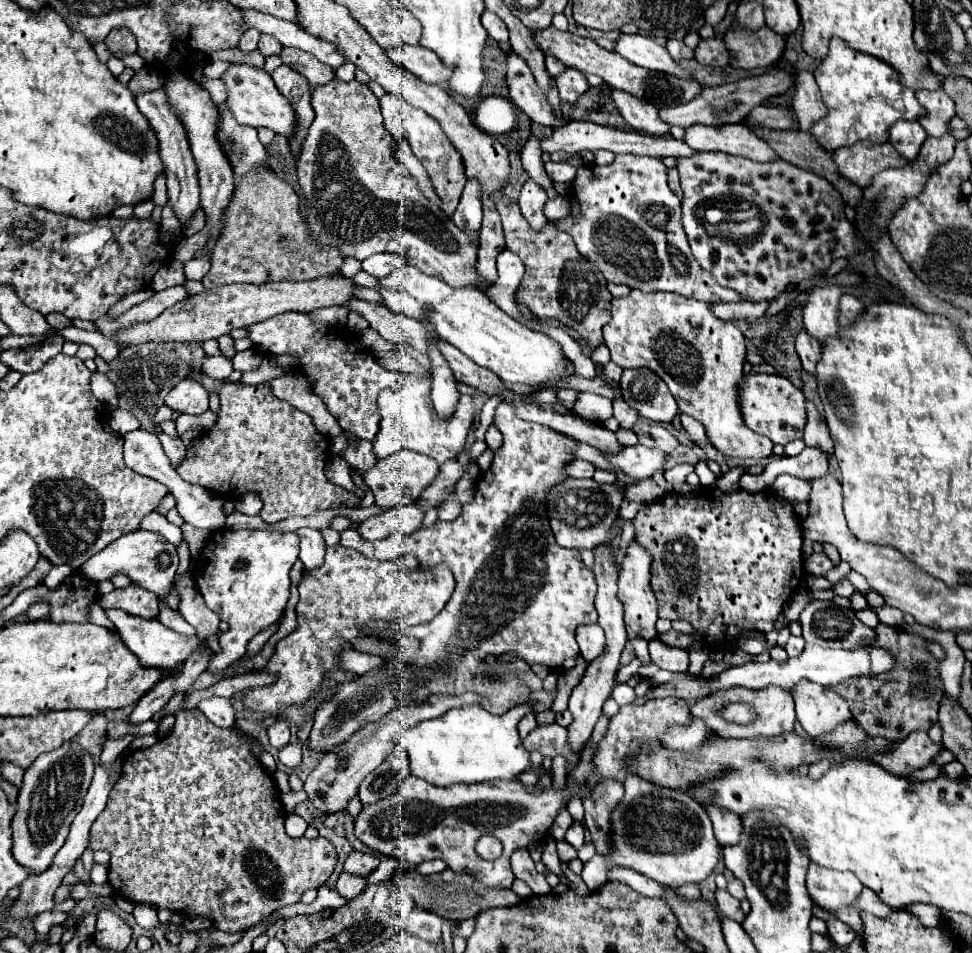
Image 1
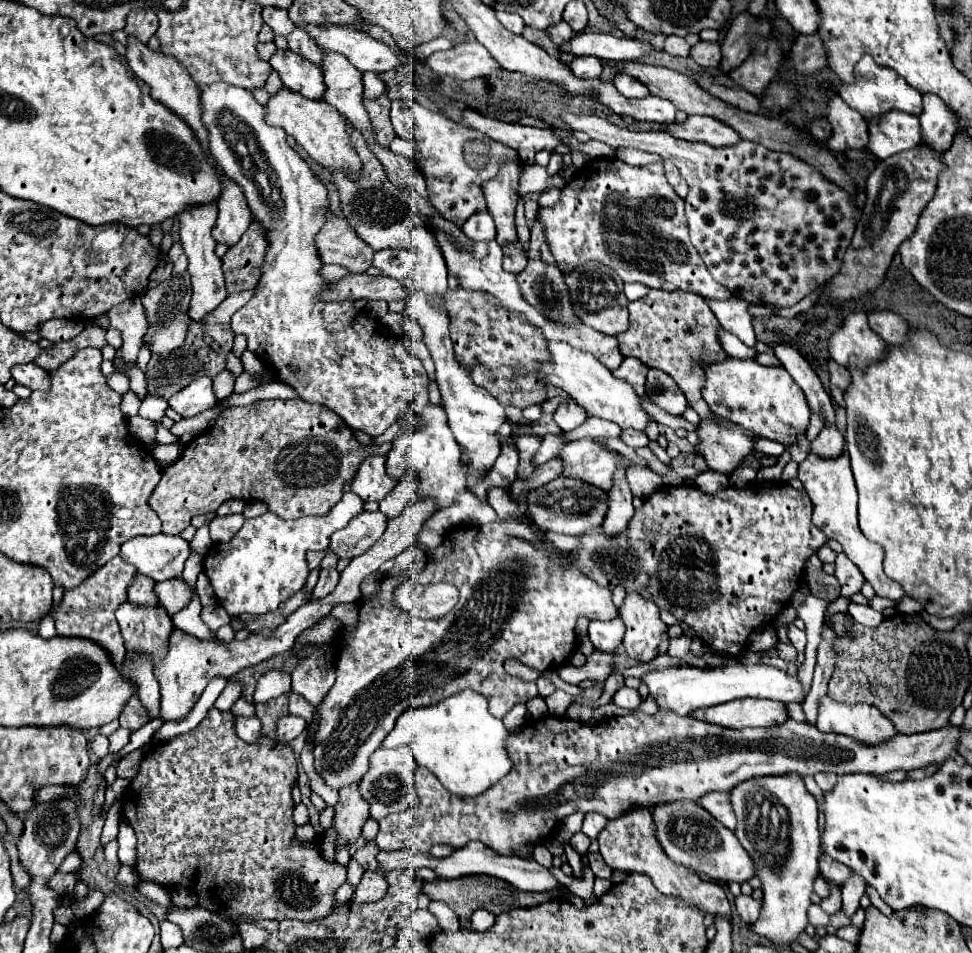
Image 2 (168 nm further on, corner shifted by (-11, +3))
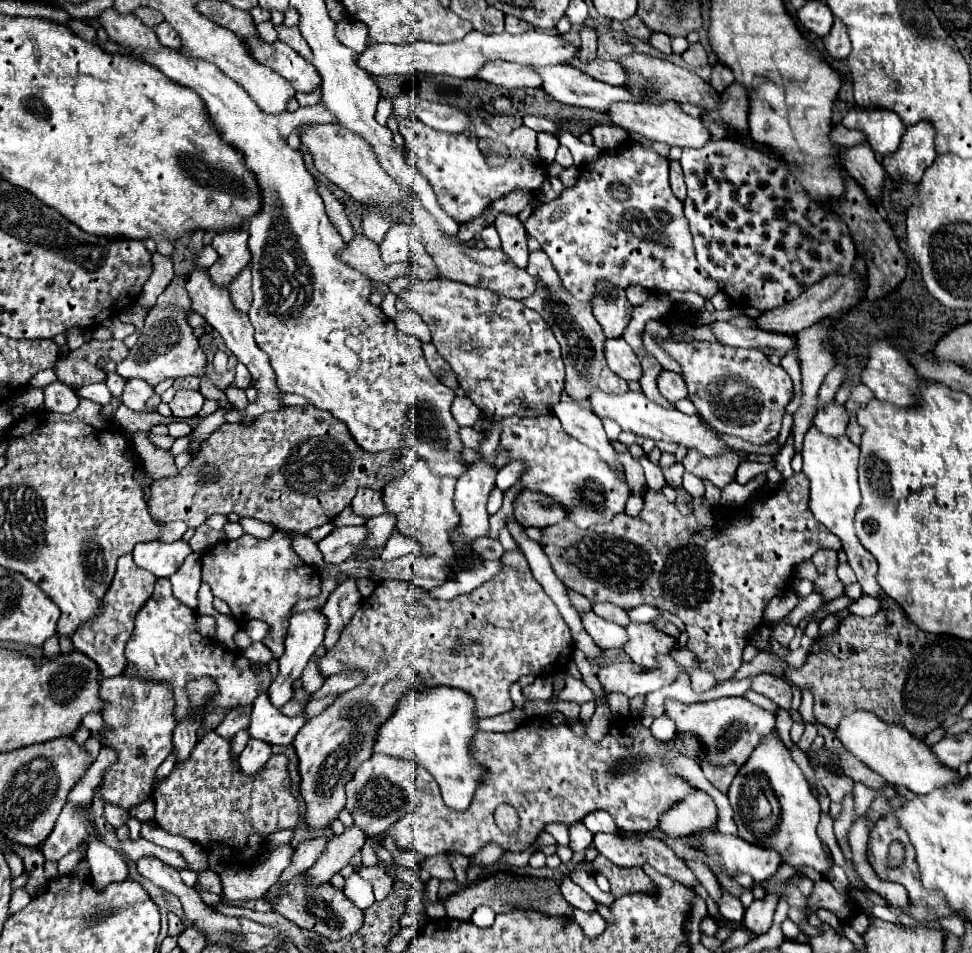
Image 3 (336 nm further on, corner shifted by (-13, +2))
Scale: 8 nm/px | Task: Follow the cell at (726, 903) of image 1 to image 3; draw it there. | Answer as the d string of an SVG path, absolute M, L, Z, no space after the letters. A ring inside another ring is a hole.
M766 895L766 899L754 901L744 913L744 925L756 935L766 933L772 927L772 915L776 905L778 905L778 899L774 895Z

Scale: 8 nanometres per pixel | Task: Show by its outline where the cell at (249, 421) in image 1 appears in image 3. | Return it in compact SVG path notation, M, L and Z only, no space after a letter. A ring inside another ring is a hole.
M284 407L282 411L274 411L274 413L264 413L264 415L260 415L258 419L256 419L256 423L254 425L250 425L250 427L244 427L244 425L240 425L240 423L224 423L208 441L204 441L202 445L200 445L200 451L192 457L192 463L188 465L188 467L184 467L184 469L180 469L180 475L178 477L170 477L170 479L158 479L158 481L154 481L152 483L152 501L150 501L150 515L152 517L156 517L158 521L164 521L164 523L168 523L168 521L184 521L188 527L198 527L198 525L202 525L210 515L214 515L214 513L222 513L222 515L228 515L228 513L236 513L236 515L240 515L240 517L254 517L254 519L260 519L260 521L264 521L264 523L270 523L270 525L274 525L276 529L280 529L280 531L298 531L298 533L306 533L306 531L310 531L310 529L314 529L314 527L320 527L320 525L324 525L324 523L330 523L336 515L340 515L348 505L350 505L350 501L352 501L352 497L356 495L356 489L358 487L370 487L370 489L374 489L374 491L382 491L384 489L384 483L390 483L392 479L396 479L396 475L400 475L400 471L406 471L408 467L412 467L412 463L416 461L416 453L414 453L414 449L398 449L398 451L384 451L384 453L376 453L376 455L372 455L372 453L368 453L368 451L364 451L362 447L356 447L356 441L352 439L352 435L350 435L350 431L348 431L348 427L344 427L344 423L338 423L338 419L332 419L332 415L328 413L328 411L322 411L322 409L318 409L318 407ZM202 465L216 465L218 467L218 471L220 471L220 475L216 475L214 479L214 483L210 483L210 485L200 485L198 483L198 477L202 477L202 473L198 471L198 467L202 467Z

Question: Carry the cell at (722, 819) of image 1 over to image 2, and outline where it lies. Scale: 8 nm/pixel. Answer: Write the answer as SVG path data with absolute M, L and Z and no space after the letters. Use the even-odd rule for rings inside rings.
M706 794L700 798L700 804L718 820L722 822L728 830L734 832L736 826L736 818L734 818L734 810L730 806L730 794Z

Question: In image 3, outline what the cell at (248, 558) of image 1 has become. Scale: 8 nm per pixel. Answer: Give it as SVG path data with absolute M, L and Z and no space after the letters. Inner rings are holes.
M276 531L268 541L260 541L252 535L244 535L236 541L224 541L202 555L202 581L206 581L214 597L228 603L236 621L248 619L266 621L270 631L263 643L278 659L284 653L292 609L302 599L314 599L320 595L318 571L302 563L292 551L292 541L286 531Z

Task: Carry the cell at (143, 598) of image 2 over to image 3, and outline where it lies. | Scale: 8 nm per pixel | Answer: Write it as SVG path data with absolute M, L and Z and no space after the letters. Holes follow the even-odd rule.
M170 579L156 581L152 599L148 599L148 603L136 615L136 627L126 643L124 655L126 669L122 671L122 675L172 685L172 695L176 701L174 715L184 715L184 707L188 707L188 695L184 695L184 683L188 683L188 679L200 679L200 675L216 679L220 691L216 693L216 699L204 703L200 721L204 721L204 717L216 707L234 709L240 705L252 705L256 695L268 691L272 683L268 665L252 663L240 651L226 651L220 643L196 631L196 613L174 597Z

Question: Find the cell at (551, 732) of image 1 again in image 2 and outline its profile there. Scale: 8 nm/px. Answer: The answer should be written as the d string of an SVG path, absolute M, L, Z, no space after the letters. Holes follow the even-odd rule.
M634 710L626 716L604 720L604 724L594 728L570 718L544 716L510 734L506 746L510 748L510 758L514 758L514 768L510 774L506 774L506 778L498 780L486 790L486 794L480 794L478 798L458 798L456 794L446 792L432 772L416 766L418 806L382 818L376 844L386 852L412 846L416 846L420 852L430 852L430 848L436 844L460 850L470 840L480 840L498 854L512 856L514 848L548 838L554 826L558 826L572 812L598 812L606 818L616 818L622 814L622 810L628 810L634 804L650 808L672 800L700 800L708 792L730 792L740 782L758 776L782 776L794 772L800 776L814 776L816 772L888 774L892 770L916 770L930 764L942 764L956 750L956 742L956 728L940 728L912 736L896 734L896 738L884 740L880 744L864 744L840 734L822 734L816 726L796 720L788 720L772 728L734 730L700 722L690 716L678 716L672 710L658 710L652 716Z

